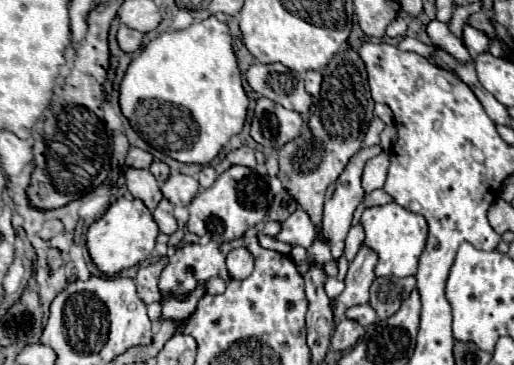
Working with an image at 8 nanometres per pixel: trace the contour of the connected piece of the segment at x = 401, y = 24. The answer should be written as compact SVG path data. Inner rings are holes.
M396 16L390 24L388 24L388 28L386 28L386 34L390 38L396 38L396 36L404 36L407 31L408 25L404 18L400 18L400 16Z

